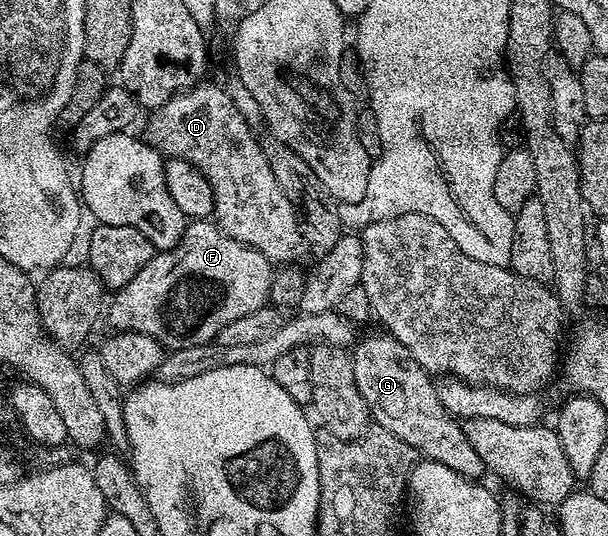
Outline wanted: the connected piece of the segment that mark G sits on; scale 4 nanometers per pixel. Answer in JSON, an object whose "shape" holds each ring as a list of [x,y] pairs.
{"shape":[[[381,334],[361,338],[351,356],[356,385],[375,426],[404,441],[423,458],[445,465],[466,479],[481,480],[486,470],[480,455],[468,441],[462,423],[439,401],[437,386],[430,373],[392,335]]]}

